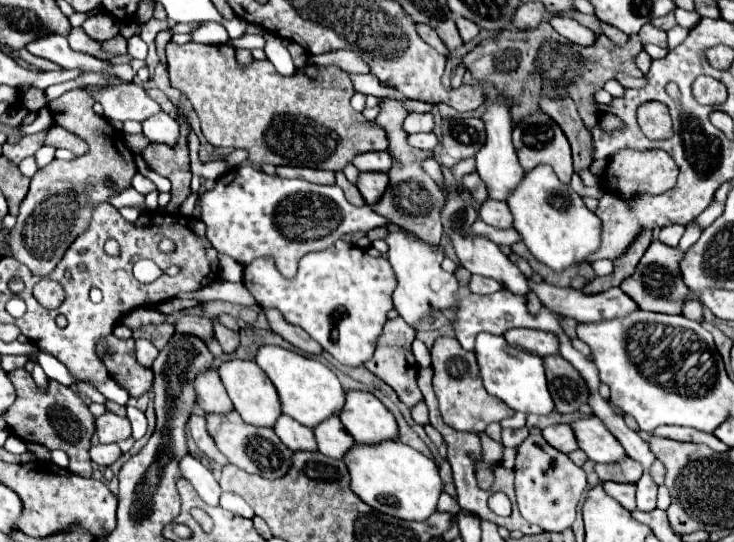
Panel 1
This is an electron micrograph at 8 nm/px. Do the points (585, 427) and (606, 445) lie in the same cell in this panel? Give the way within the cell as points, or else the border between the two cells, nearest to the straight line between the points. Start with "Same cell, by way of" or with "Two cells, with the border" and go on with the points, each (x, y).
Same cell, by way of (594, 439)

